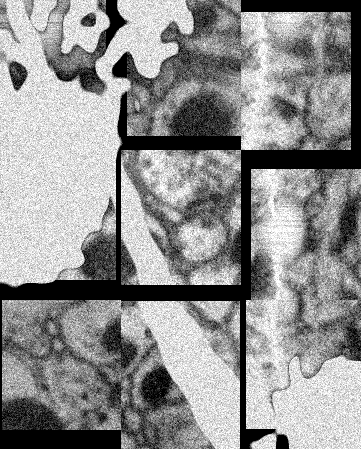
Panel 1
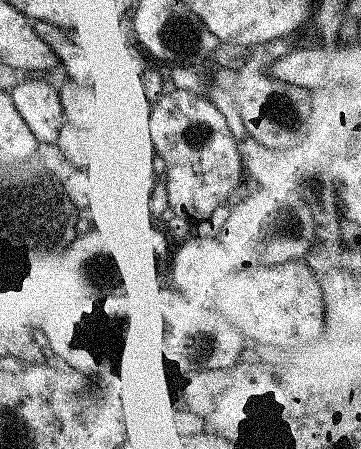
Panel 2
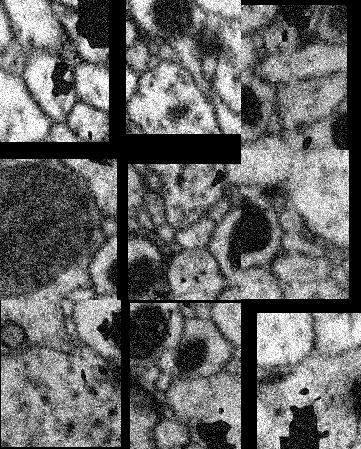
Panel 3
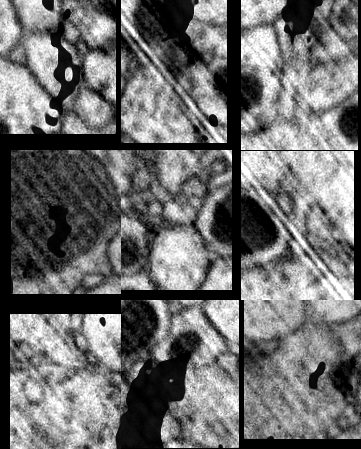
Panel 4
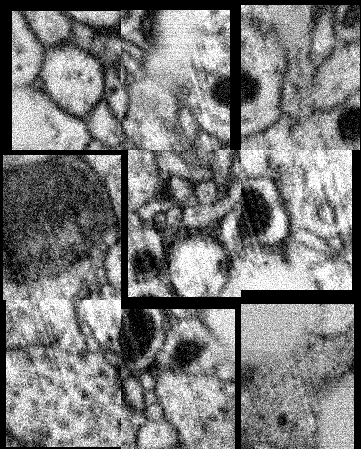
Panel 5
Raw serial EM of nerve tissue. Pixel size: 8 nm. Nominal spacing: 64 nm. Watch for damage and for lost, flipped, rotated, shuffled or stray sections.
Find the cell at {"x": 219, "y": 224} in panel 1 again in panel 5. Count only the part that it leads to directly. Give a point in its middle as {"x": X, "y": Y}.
{"x": 196, "y": 267}

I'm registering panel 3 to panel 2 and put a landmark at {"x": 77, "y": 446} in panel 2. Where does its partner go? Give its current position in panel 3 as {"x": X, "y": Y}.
{"x": 94, "y": 434}

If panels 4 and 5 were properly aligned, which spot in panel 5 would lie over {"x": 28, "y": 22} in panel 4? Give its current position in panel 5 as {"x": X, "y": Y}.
{"x": 45, "y": 49}

